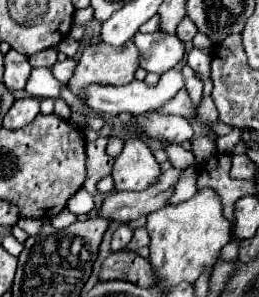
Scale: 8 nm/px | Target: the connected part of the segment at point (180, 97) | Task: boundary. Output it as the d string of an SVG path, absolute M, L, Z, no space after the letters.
M183 87L167 105L163 105L163 109L159 109L159 113L169 113L169 115L183 115L183 117L191 117L193 105L191 105L191 97L187 93L187 89Z

